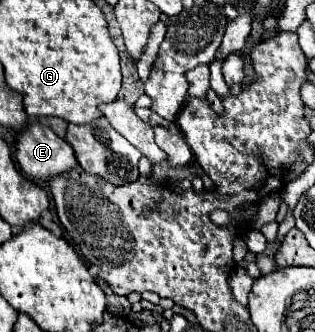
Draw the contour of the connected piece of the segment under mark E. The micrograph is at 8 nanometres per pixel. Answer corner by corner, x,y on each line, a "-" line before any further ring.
31,121
17,137
17,163
29,177
45,183
79,167
73,147
37,121

